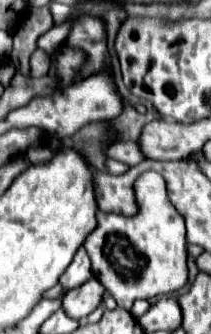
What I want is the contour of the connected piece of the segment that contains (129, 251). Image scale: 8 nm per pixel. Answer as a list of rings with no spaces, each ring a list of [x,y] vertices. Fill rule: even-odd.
[[[143,173],[137,179],[135,195],[139,215],[123,217],[115,213],[97,213],[97,229],[87,237],[85,251],[93,265],[93,275],[115,297],[119,307],[131,309],[137,299],[151,299],[181,289],[187,283],[187,241],[185,223],[177,209],[169,205],[165,181],[159,173]]]

